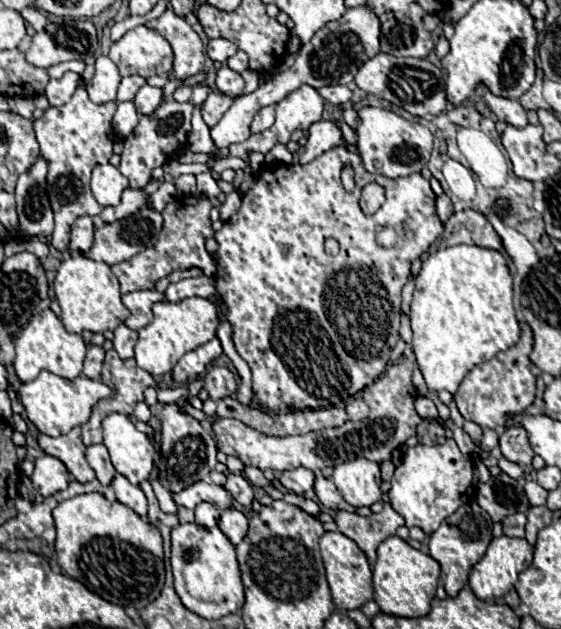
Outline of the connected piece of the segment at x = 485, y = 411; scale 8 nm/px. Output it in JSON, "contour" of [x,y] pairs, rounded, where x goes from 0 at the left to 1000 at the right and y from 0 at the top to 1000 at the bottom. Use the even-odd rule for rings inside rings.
{"contour":[[[927,506],[927,518],[930,518],[927,541],[902,560],[888,560],[877,572],[845,582],[824,604],[820,617],[813,620],[809,639],[820,658],[827,661],[827,668],[841,668],[859,680],[877,680],[891,687],[913,661],[930,658],[952,639],[955,598],[945,591],[945,569],[941,569],[948,560],[952,534],[930,506]]]}

